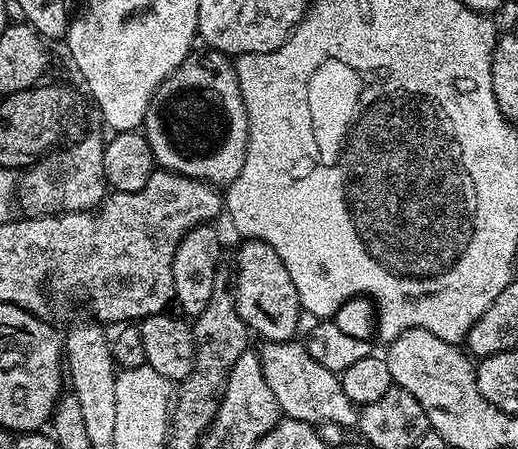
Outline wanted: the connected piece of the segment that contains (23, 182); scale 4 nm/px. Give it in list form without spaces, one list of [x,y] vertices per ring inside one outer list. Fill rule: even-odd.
[[[81,136],[79,140],[68,149],[68,153],[53,151],[37,160],[21,176],[18,181],[18,201],[25,205],[25,210],[36,215],[59,215],[66,213],[79,213],[92,211],[99,206],[106,196],[106,182],[104,180],[104,168],[102,167],[102,155],[104,154],[105,138]]]

